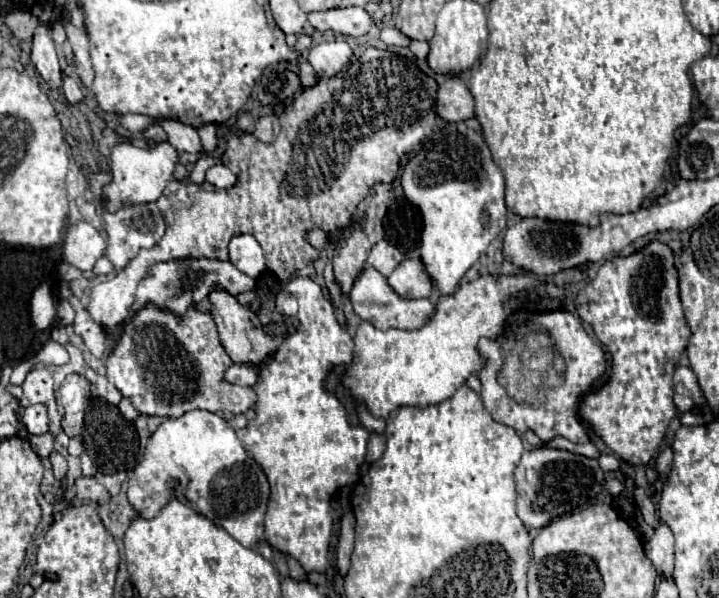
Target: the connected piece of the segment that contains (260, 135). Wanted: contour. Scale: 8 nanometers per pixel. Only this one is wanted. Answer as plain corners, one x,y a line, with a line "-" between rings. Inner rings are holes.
271,115
271,117
259,117
253,135
259,141
263,141
263,143
275,141
275,137
279,135
279,119
275,115

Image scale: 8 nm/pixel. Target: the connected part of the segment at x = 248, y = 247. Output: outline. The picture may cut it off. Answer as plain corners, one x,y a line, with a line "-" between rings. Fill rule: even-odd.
235,235
229,241
229,261
253,279
265,271
265,257
253,235

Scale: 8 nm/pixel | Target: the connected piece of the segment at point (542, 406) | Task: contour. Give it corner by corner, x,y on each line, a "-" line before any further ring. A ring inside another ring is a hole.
519,309
509,317
505,333
499,335
497,341
483,337
477,351
485,357
485,365
479,371
483,405
495,421
519,433
531,429
545,443
555,437
567,437
575,443
589,441
587,429
579,421
577,405
585,393
595,389
607,363
605,353
593,343
571,311
529,313
-
551,337
563,357
551,349

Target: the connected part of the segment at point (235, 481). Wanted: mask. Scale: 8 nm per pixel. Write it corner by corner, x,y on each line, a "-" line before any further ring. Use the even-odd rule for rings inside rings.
187,411
185,415
177,419
163,421
157,431
151,435
145,455
141,463
135,467
133,477
129,479
127,487
127,499
143,519
153,519
157,513
173,499
185,499
191,503
191,507
205,515
209,521
213,521
217,527
223,527
233,539
237,539
241,545
255,549
255,545
263,539
263,517
265,507
269,503
269,483
261,467
245,453
241,441
237,439
235,431
223,421
219,415
209,411
-
169,481
177,481
175,487
169,487

